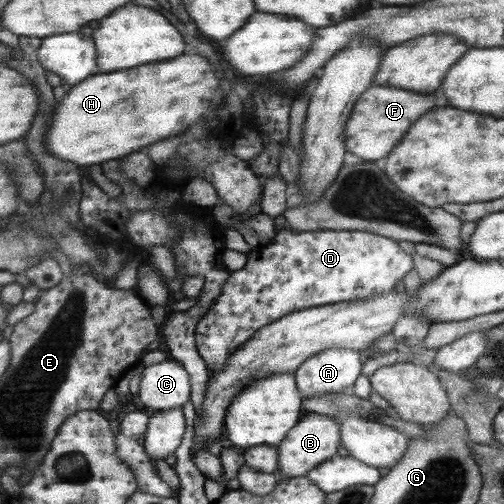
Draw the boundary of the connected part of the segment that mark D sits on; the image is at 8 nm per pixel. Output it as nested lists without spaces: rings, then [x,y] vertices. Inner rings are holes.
[[[276,230],[273,240],[247,255],[246,266],[231,272],[221,296],[201,318],[197,347],[202,359],[216,374],[226,358],[258,330],[287,314],[314,306],[364,301],[392,293],[396,282],[415,269],[415,262],[400,250],[398,240],[386,235],[346,230],[310,232]]]

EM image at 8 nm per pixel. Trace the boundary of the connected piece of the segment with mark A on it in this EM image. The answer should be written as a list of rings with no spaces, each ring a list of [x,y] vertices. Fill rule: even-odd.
[[[346,347],[324,350],[294,372],[298,390],[307,398],[344,393],[344,388],[354,386],[360,376],[360,360],[358,351]]]

